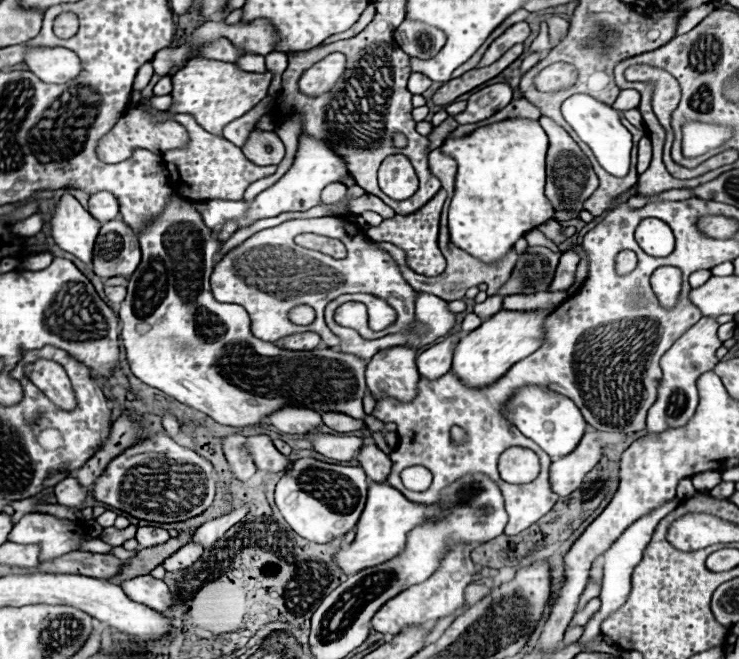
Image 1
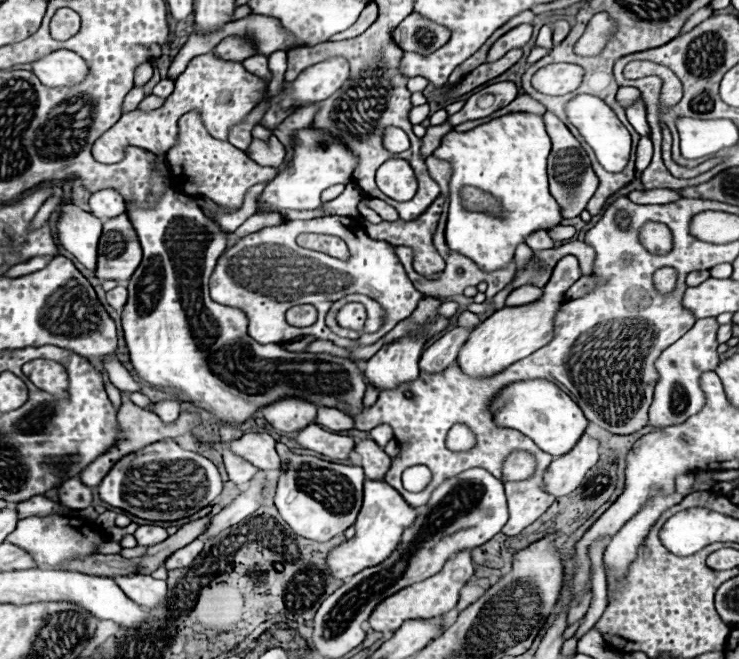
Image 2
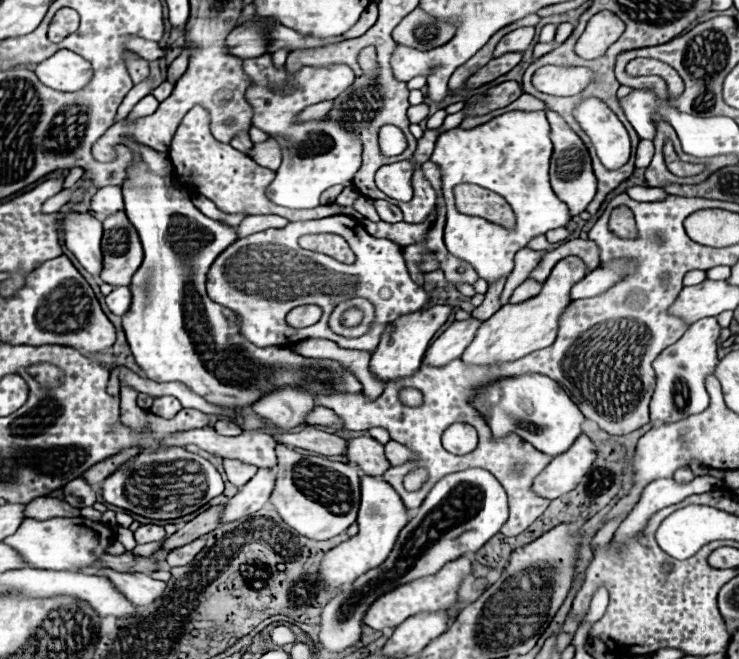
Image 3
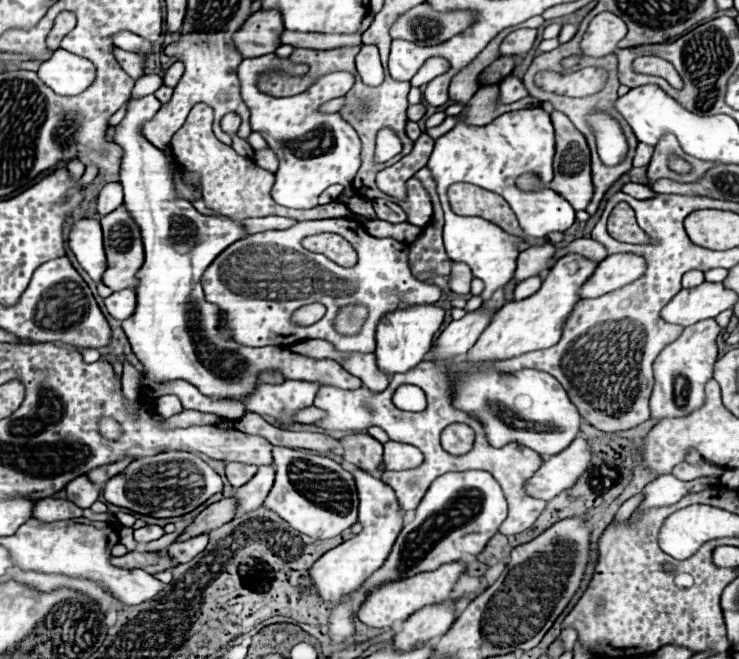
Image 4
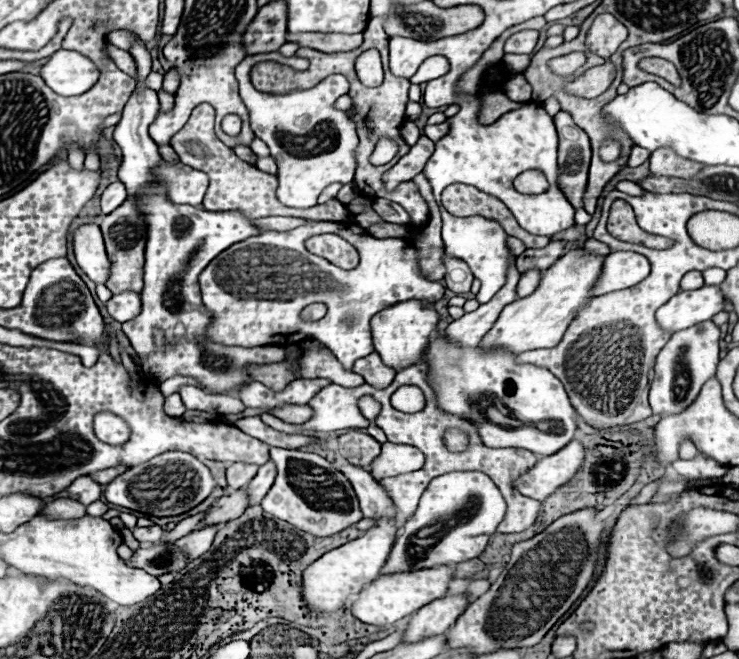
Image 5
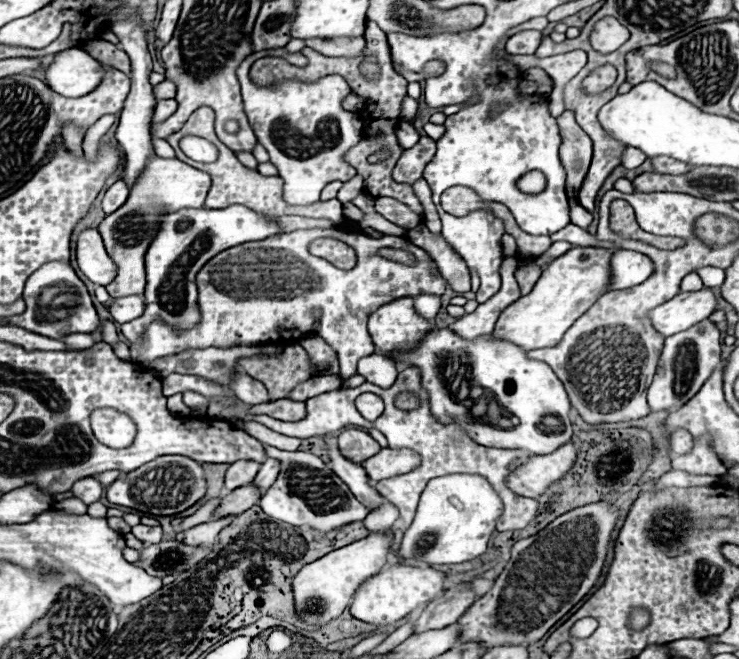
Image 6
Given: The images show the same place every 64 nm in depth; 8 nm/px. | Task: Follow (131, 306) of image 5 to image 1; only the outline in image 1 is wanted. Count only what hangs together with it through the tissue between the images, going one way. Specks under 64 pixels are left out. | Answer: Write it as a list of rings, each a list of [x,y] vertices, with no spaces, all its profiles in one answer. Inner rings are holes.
[[[106,286],[104,290],[106,290],[106,298],[108,298],[114,306],[122,304],[122,300],[126,298],[126,288],[124,288],[124,286]]]

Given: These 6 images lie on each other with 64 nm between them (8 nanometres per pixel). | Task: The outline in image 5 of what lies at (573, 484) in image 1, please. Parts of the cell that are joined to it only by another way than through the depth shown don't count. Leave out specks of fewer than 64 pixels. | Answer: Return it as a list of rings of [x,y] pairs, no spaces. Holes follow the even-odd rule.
[[[572,440],[566,444],[566,448],[558,450],[552,456],[544,456],[524,472],[514,484],[518,486],[518,492],[522,492],[528,498],[534,500],[546,500],[556,488],[566,484],[582,466],[584,448],[578,440]]]

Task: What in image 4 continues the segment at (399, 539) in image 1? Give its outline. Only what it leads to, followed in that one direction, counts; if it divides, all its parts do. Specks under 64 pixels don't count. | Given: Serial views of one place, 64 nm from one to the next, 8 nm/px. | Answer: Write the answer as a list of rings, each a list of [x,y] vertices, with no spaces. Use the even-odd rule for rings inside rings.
[[[342,462],[342,466],[346,470],[350,470],[354,476],[358,498],[360,498],[358,520],[362,522],[364,530],[360,534],[356,534],[352,540],[328,550],[310,568],[310,578],[316,588],[316,594],[330,606],[338,604],[338,600],[342,600],[342,596],[356,592],[362,586],[362,580],[370,578],[384,564],[384,560],[388,558],[388,554],[396,542],[396,536],[400,534],[400,530],[404,526],[400,508],[398,508],[398,500],[394,496],[394,490],[388,484],[382,484],[382,480],[378,480],[372,474],[362,472],[360,468],[354,468],[346,462]]]

